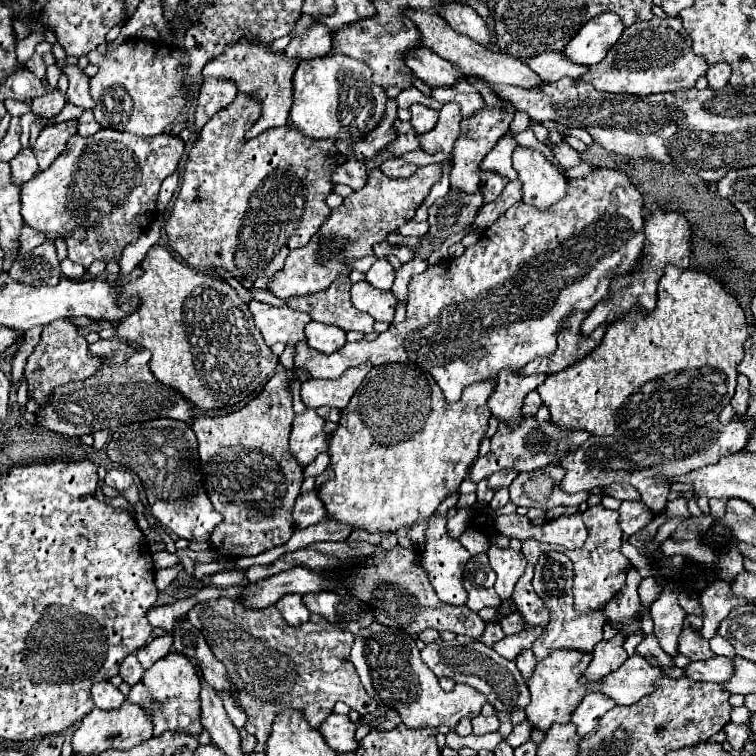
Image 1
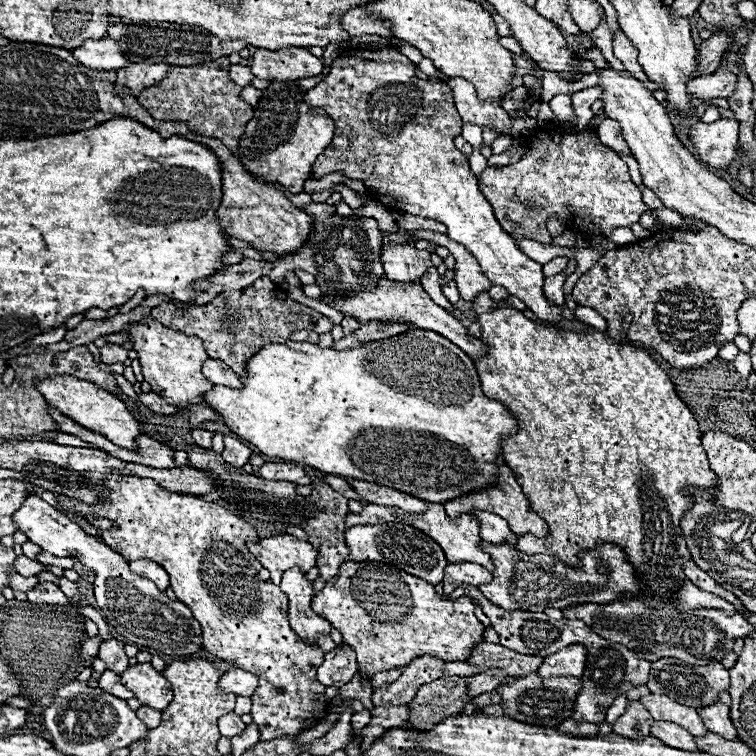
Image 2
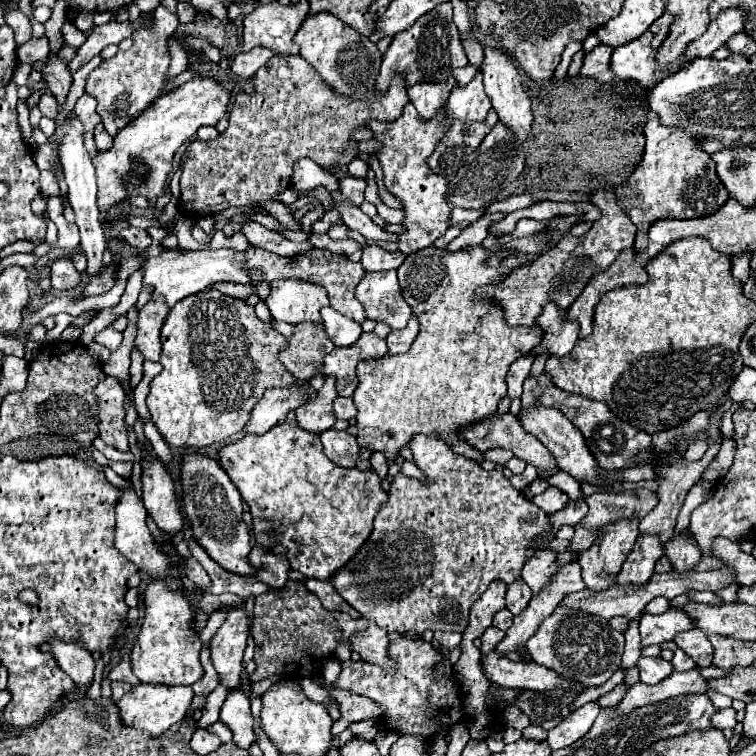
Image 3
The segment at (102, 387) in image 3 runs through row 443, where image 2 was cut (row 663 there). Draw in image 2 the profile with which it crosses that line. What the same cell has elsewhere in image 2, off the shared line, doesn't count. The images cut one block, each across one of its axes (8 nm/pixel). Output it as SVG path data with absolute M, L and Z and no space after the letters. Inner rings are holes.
M104 640L98 658L102 658L108 670L112 670L118 676L128 668L128 656L124 654L124 644L118 640Z

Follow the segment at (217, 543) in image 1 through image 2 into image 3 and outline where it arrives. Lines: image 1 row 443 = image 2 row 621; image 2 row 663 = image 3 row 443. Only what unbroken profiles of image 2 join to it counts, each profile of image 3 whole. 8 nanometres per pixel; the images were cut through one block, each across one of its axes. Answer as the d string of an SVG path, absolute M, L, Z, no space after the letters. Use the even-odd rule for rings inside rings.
M288 412L288 418L282 424L272 426L266 434L248 434L232 444L226 444L218 450L218 462L222 470L236 484L242 500L250 506L250 514L254 520L252 532L256 542L274 550L272 554L286 556L292 570L298 570L306 578L328 580L330 572L336 572L358 552L360 544L364 544L370 534L370 524L380 508L386 502L386 492L380 486L380 478L374 470L362 472L358 468L342 468L328 460L324 454L324 446L318 434L310 434L296 424L295 412Z

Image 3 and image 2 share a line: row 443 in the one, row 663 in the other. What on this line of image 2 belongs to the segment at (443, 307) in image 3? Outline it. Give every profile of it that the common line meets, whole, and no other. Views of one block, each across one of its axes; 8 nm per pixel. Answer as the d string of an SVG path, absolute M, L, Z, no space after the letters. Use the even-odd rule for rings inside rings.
M346 562L338 578L326 584L312 600L312 610L326 618L354 648L358 672L362 678L374 678L376 672L404 668L418 656L434 656L444 662L468 660L474 646L484 642L484 626L474 614L474 602L468 596L444 600L426 580L404 576L382 562Z

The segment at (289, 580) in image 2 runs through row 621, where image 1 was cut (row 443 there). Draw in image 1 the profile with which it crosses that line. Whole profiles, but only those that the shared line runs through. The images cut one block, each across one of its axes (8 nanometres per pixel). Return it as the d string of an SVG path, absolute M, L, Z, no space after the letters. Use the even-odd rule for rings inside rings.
M306 410L292 422L292 434L290 434L290 452L306 468L310 462L316 460L318 454L326 452L328 436L322 432L324 420L316 414L316 410Z

